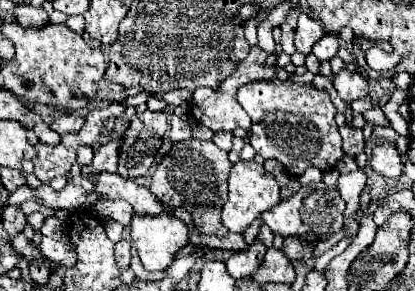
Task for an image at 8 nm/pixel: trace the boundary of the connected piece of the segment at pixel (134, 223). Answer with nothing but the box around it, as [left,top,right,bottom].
[131,215,189,271]

